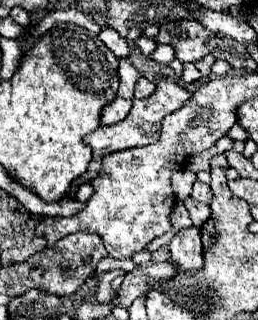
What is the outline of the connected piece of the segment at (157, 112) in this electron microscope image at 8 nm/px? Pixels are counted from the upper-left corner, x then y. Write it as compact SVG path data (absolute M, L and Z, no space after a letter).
M160 77L160 81L156 83L156 89L150 97L146 99L136 99L134 97L134 105L128 113L128 117L116 125L102 125L100 129L96 129L94 133L86 135L86 143L92 147L92 161L88 165L88 171L86 175L80 179L80 181L74 181L72 189L82 185L82 183L88 183L98 171L100 171L100 159L106 155L106 153L114 153L114 151L122 151L122 149L130 149L130 147L142 147L142 145L148 145L148 143L154 143L158 137L160 137L160 121L168 115L168 113L174 113L176 109L180 109L188 99L192 97L190 91L186 91L184 87L180 87L174 79L170 77Z

